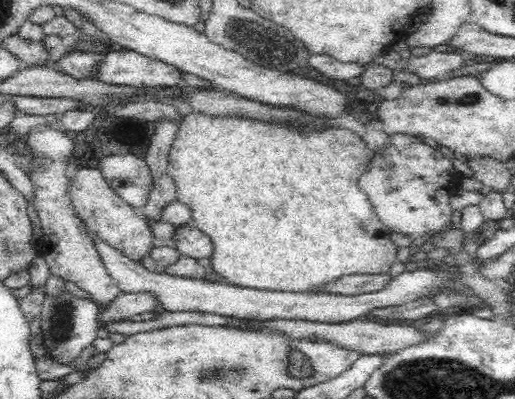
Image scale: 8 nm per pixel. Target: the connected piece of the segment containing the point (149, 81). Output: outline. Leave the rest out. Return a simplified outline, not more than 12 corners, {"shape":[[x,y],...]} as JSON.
{"shape":[[134,49],[109,51],[99,79],[111,86],[172,88],[174,64]]}

